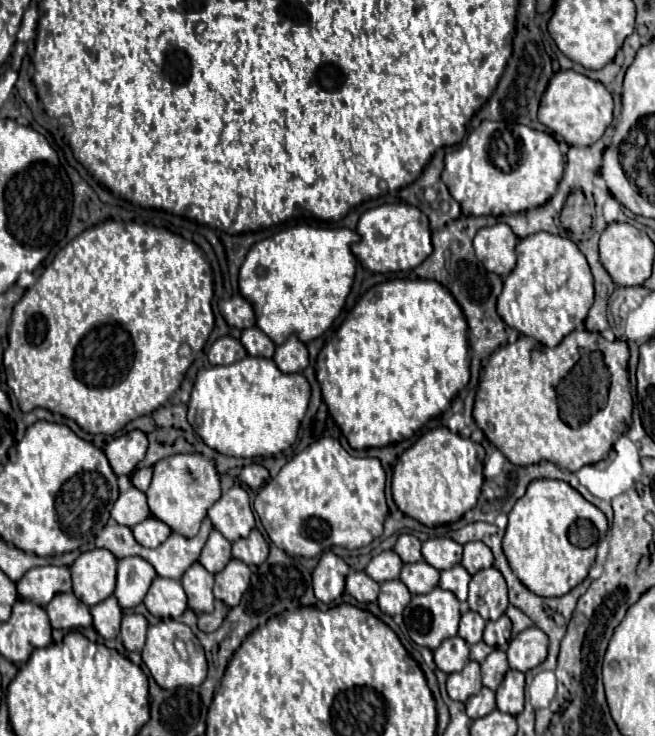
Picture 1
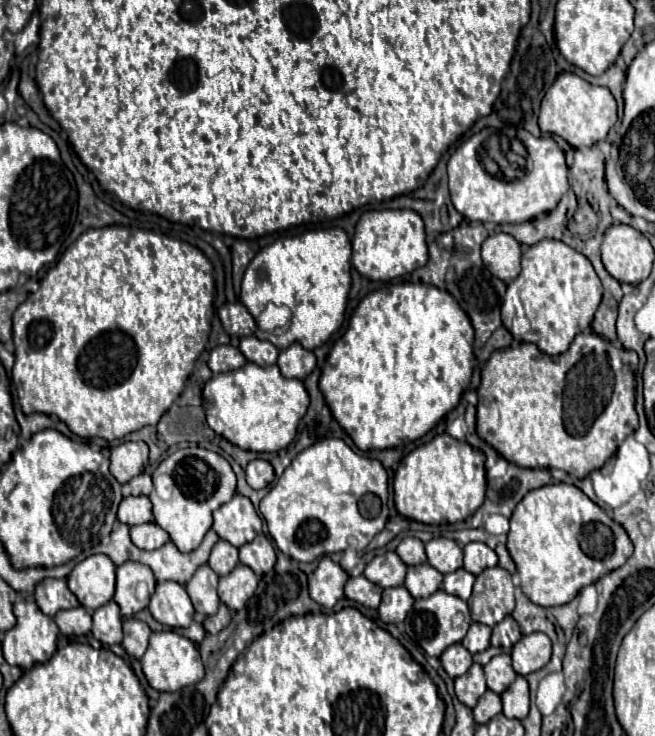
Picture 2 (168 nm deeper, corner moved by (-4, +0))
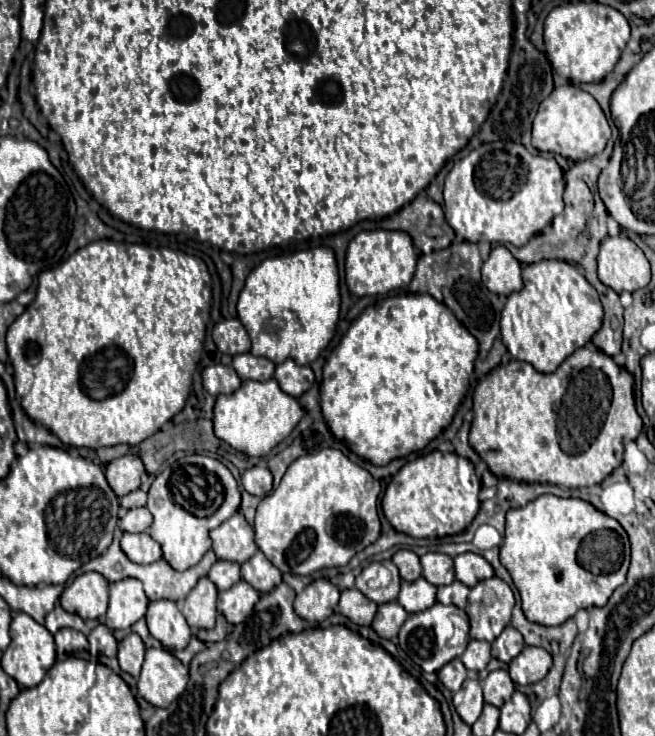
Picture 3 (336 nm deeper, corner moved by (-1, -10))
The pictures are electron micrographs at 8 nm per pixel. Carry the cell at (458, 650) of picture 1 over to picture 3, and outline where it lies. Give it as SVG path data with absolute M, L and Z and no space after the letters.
M459 658L447 662L447 666L443 666L439 670L439 680L445 684L445 688L457 692L463 684L463 680L467 678L467 668L463 666L463 662Z

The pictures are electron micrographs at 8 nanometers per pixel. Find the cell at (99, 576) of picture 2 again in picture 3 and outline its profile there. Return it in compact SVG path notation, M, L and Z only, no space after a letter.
M99 572L79 574L61 594L61 606L81 618L103 618L109 600L109 582Z

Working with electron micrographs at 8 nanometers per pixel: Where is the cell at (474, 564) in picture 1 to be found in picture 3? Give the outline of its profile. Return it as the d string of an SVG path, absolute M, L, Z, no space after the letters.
M465 552L465 554L455 556L455 578L463 582L465 586L471 588L477 582L491 578L491 576L493 576L493 568L481 554Z

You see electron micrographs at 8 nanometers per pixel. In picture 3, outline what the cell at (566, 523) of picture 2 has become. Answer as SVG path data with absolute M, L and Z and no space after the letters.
M543 494L535 498L535 502L507 512L501 562L509 570L513 584L519 590L527 620L543 626L557 626L575 616L579 608L603 606L613 590L625 582L625 574L629 568L629 540L621 524L595 510L589 502L583 502L579 498L559 498L553 494Z

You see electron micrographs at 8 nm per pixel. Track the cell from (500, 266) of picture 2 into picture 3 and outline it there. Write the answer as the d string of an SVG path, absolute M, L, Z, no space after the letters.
M495 246L489 258L483 262L481 282L493 294L507 296L523 286L521 284L521 262L505 246Z

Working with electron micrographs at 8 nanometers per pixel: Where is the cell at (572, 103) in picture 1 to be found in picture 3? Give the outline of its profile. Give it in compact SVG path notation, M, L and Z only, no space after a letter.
M573 84L555 88L539 104L537 116L533 120L533 146L541 152L561 154L575 162L603 152L609 138L611 138L611 128L607 124L607 118L605 118L601 106L589 92L585 92Z

